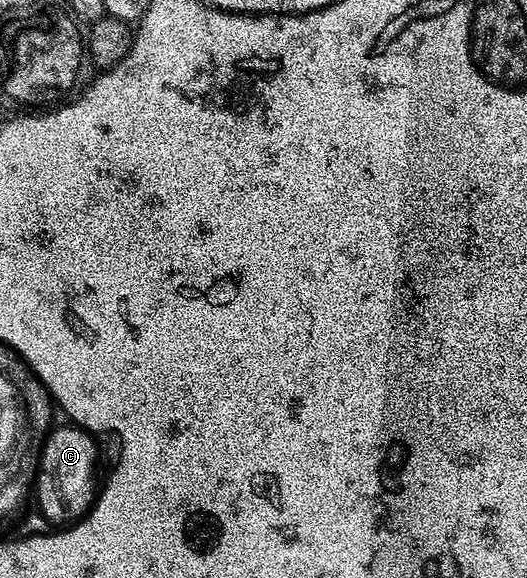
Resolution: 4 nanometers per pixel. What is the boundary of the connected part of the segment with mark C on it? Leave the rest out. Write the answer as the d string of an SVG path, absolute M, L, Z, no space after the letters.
M70 423L57 428L51 428L40 451L38 468L38 485L40 483L40 511L48 519L73 518L72 511L80 507L80 503L90 505L95 502L98 494L98 479L96 483L96 443L95 439L85 429Z

